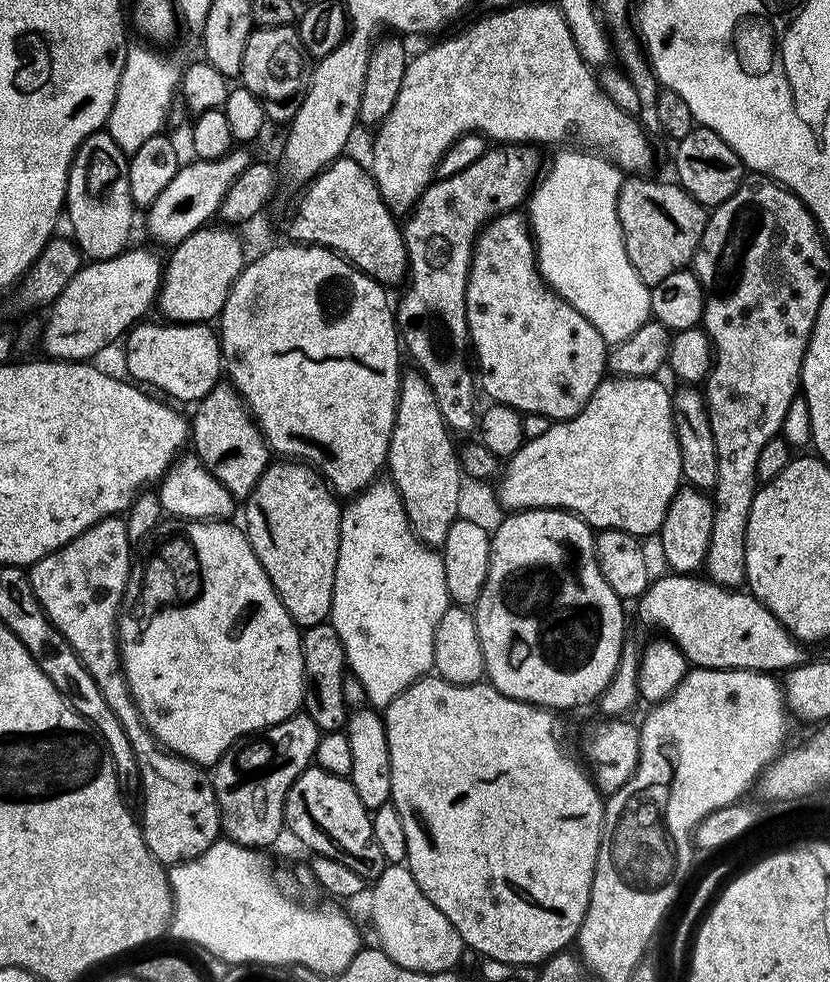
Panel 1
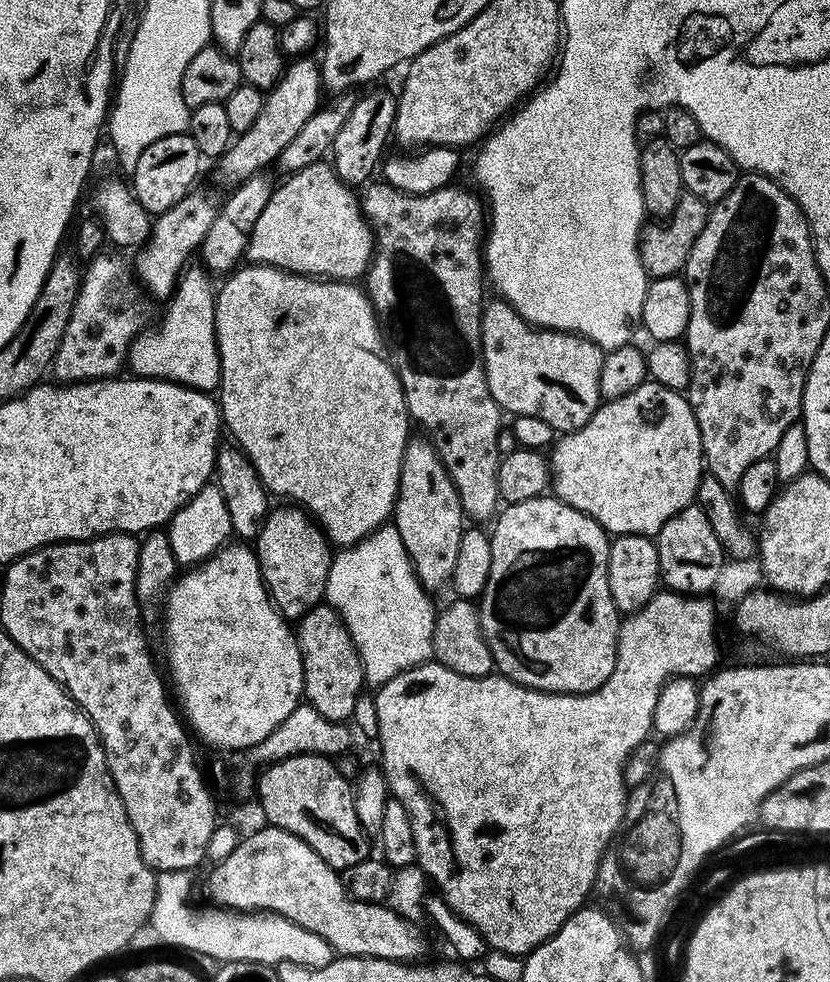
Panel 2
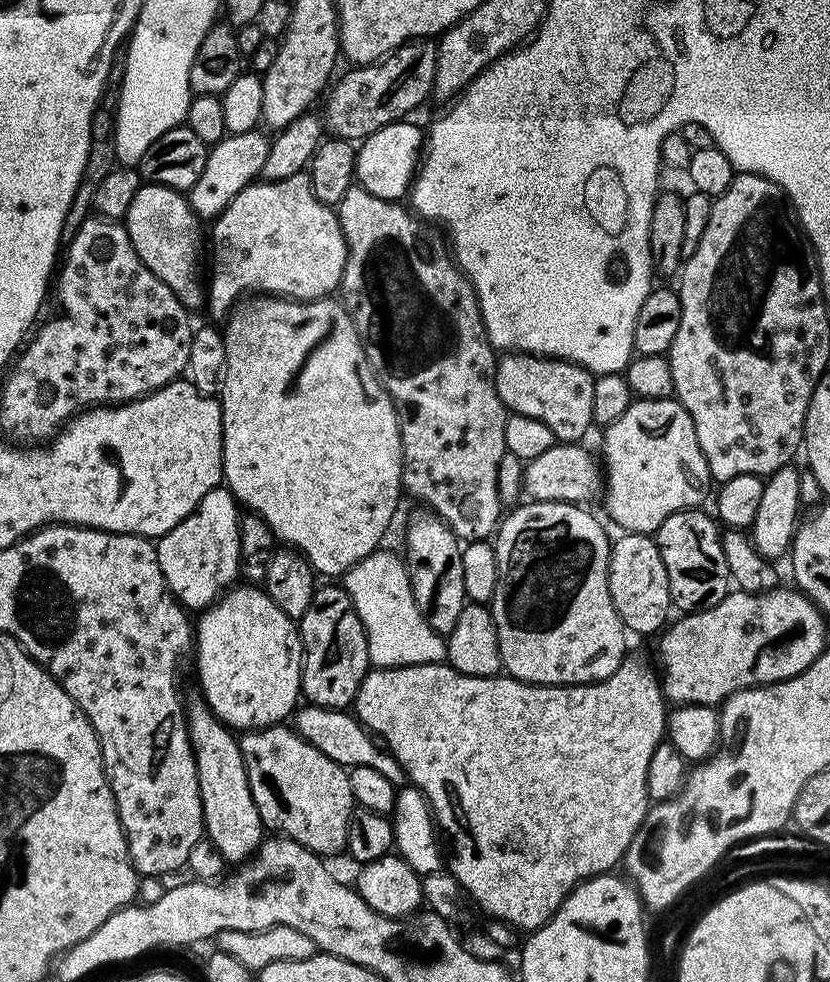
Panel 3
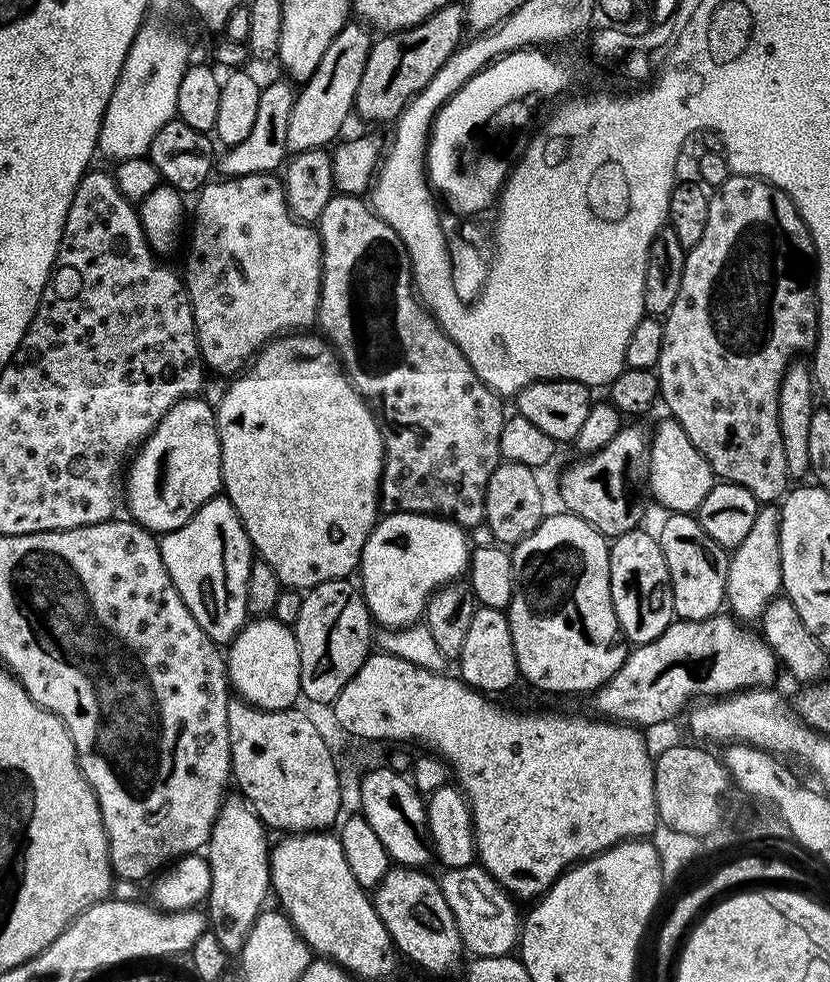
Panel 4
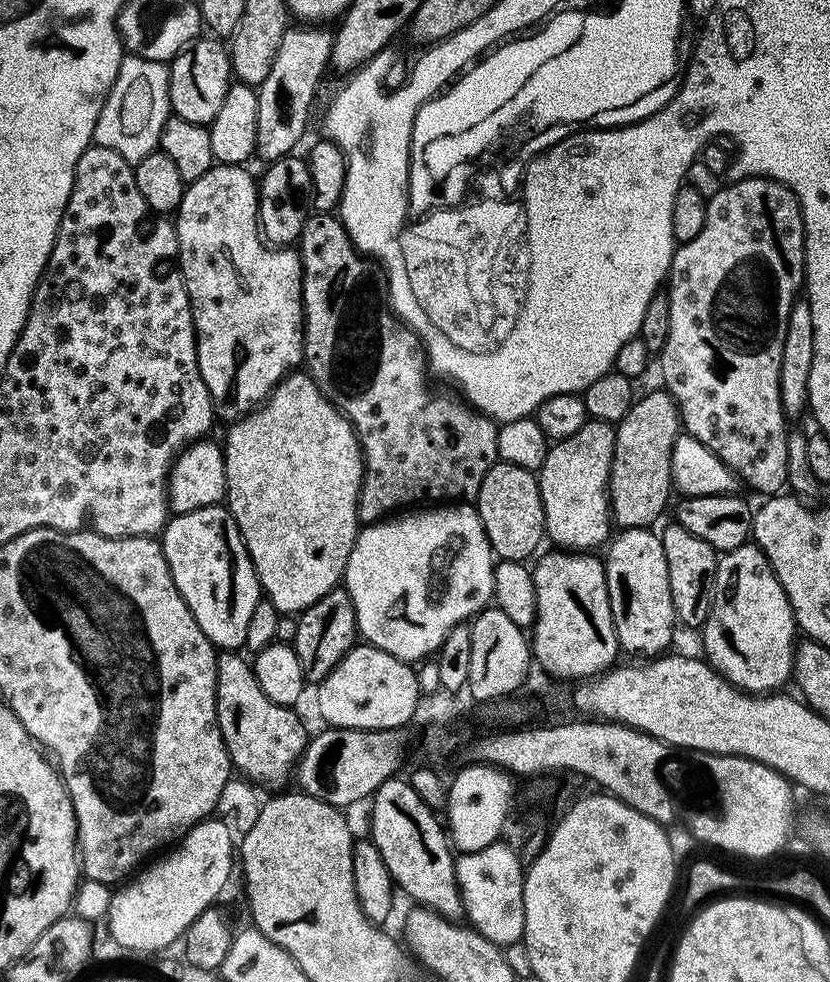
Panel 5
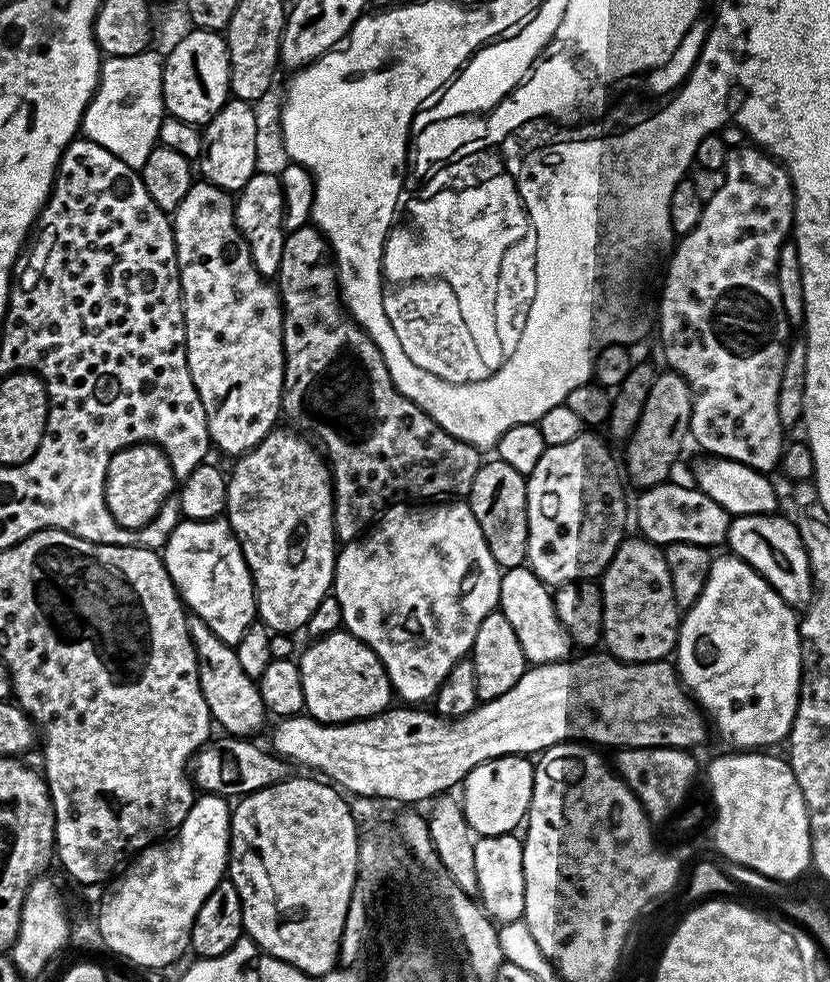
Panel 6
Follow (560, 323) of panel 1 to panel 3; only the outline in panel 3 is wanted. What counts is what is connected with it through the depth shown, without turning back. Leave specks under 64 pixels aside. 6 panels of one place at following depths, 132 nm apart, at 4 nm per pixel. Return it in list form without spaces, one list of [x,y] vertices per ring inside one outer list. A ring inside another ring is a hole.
[[[510,352],[496,361],[496,389],[505,409],[512,414],[526,414],[554,430],[557,441],[580,442],[593,427],[594,376],[569,360],[553,360],[551,356],[530,356],[526,352]]]

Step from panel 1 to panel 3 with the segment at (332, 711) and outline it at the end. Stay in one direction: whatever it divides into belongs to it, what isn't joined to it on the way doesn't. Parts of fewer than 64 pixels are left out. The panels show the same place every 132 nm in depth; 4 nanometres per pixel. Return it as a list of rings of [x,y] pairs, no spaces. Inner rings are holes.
[[[336,582],[325,584],[328,584],[325,588],[317,587],[310,606],[306,606],[306,614],[298,621],[302,645],[300,686],[307,703],[344,710],[355,705],[360,683],[370,671],[368,635],[348,591]]]

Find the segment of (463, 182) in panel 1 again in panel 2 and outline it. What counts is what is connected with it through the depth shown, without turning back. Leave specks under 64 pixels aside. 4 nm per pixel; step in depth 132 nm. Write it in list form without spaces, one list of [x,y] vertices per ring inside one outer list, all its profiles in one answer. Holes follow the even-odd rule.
[[[372,182],[363,189],[362,195],[359,197],[360,207],[364,217],[368,220],[368,224],[372,227],[374,237],[374,247],[372,250],[372,263],[369,264],[366,273],[366,291],[368,300],[372,303],[372,308],[376,311],[376,318],[380,322],[382,335],[386,341],[386,352],[390,357],[390,363],[396,369],[400,385],[404,391],[404,401],[408,407],[409,417],[413,421],[416,420],[424,427],[423,435],[436,448],[438,458],[446,466],[446,470],[450,474],[450,478],[454,482],[454,486],[458,492],[458,498],[464,507],[464,515],[469,521],[484,522],[489,518],[495,517],[498,507],[501,503],[500,491],[498,490],[498,466],[500,465],[500,451],[498,450],[498,434],[502,427],[502,410],[498,406],[498,402],[494,402],[494,398],[490,394],[490,386],[486,382],[486,370],[484,369],[484,355],[482,354],[482,330],[480,323],[482,322],[482,314],[484,313],[484,305],[486,303],[486,295],[484,296],[484,288],[486,289],[486,269],[484,267],[484,253],[482,245],[486,239],[486,204],[479,195],[476,196],[472,192],[467,192],[464,188],[456,188],[457,186],[449,186],[439,188],[430,194],[422,194],[421,196],[409,196],[400,192],[394,186],[383,182]]]

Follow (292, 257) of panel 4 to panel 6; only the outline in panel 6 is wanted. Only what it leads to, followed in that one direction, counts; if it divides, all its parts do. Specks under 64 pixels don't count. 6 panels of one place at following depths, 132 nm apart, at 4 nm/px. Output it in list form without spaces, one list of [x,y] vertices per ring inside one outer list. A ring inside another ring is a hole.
[[[193,182],[190,190],[186,190],[186,198],[178,205],[171,217],[172,233],[176,239],[176,261],[180,271],[180,293],[184,295],[184,329],[186,330],[186,358],[190,366],[190,378],[194,378],[194,386],[202,398],[202,406],[206,410],[206,426],[211,447],[225,452],[231,458],[239,458],[248,452],[262,438],[270,435],[277,427],[282,416],[282,386],[284,385],[284,311],[280,305],[280,293],[275,283],[269,282],[260,275],[254,266],[252,256],[248,253],[248,243],[236,225],[236,205],[233,193],[207,182]]]

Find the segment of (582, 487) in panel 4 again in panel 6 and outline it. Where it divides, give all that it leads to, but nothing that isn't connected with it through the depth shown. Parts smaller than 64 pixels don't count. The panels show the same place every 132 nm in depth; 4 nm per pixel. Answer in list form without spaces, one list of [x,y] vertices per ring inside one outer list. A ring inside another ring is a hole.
[[[664,370],[657,375],[654,386],[650,386],[650,394],[646,398],[646,406],[642,406],[642,418],[638,418],[638,426],[626,441],[628,449],[622,456],[622,464],[626,476],[637,484],[637,489],[652,488],[655,484],[663,484],[672,472],[672,463],[680,456],[680,447],[690,436],[690,418],[692,417],[692,391],[685,380],[676,372]]]

